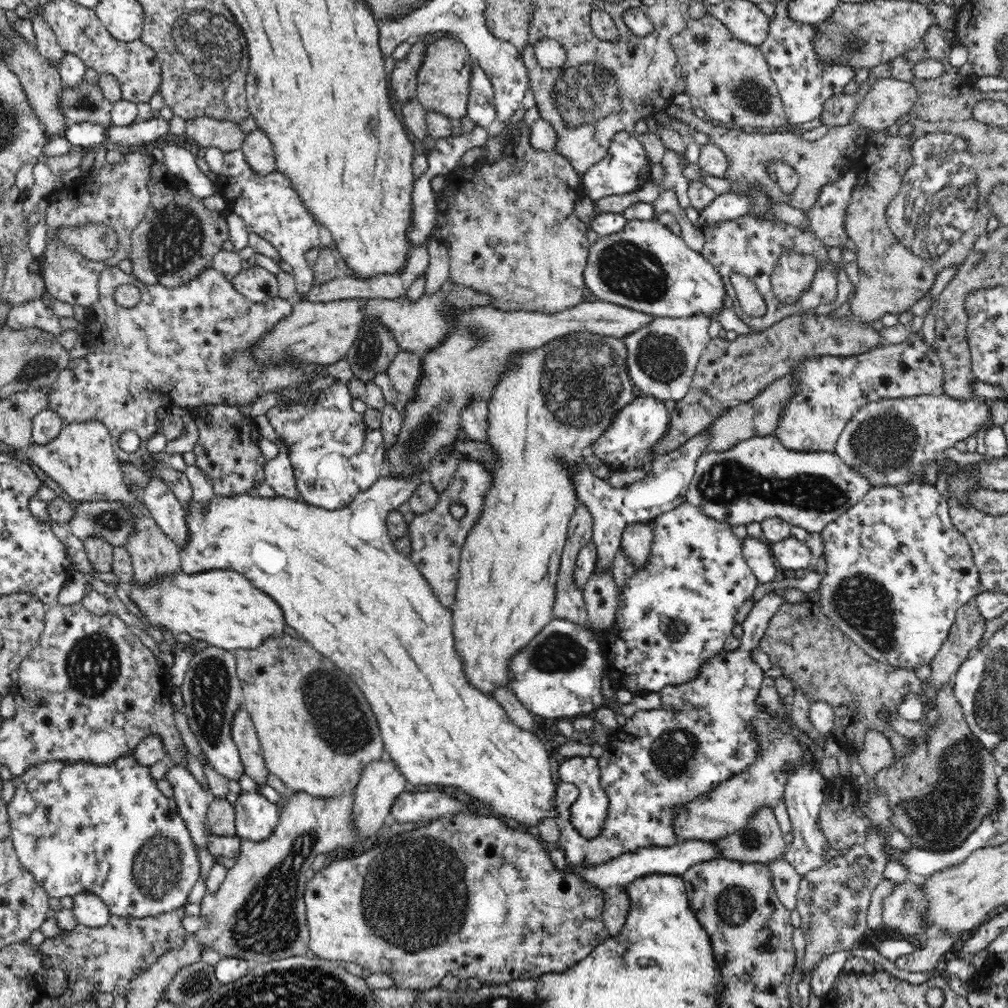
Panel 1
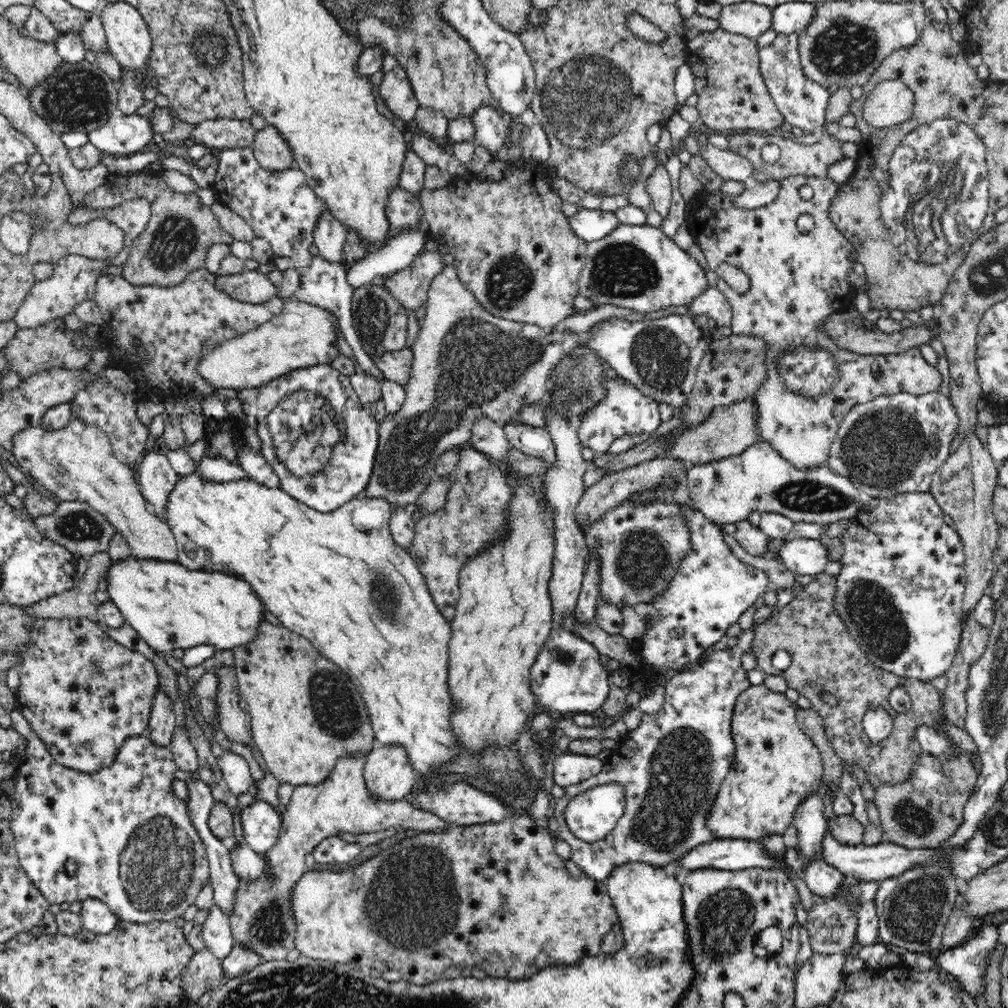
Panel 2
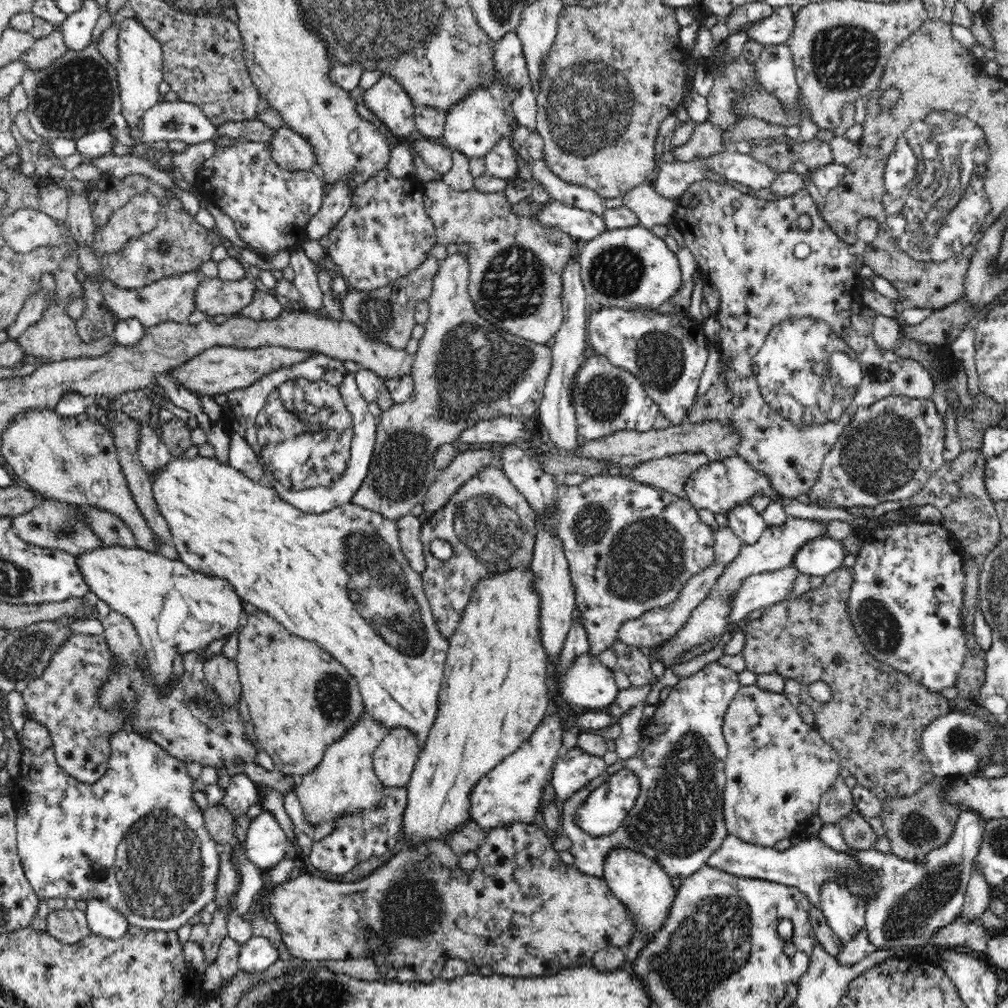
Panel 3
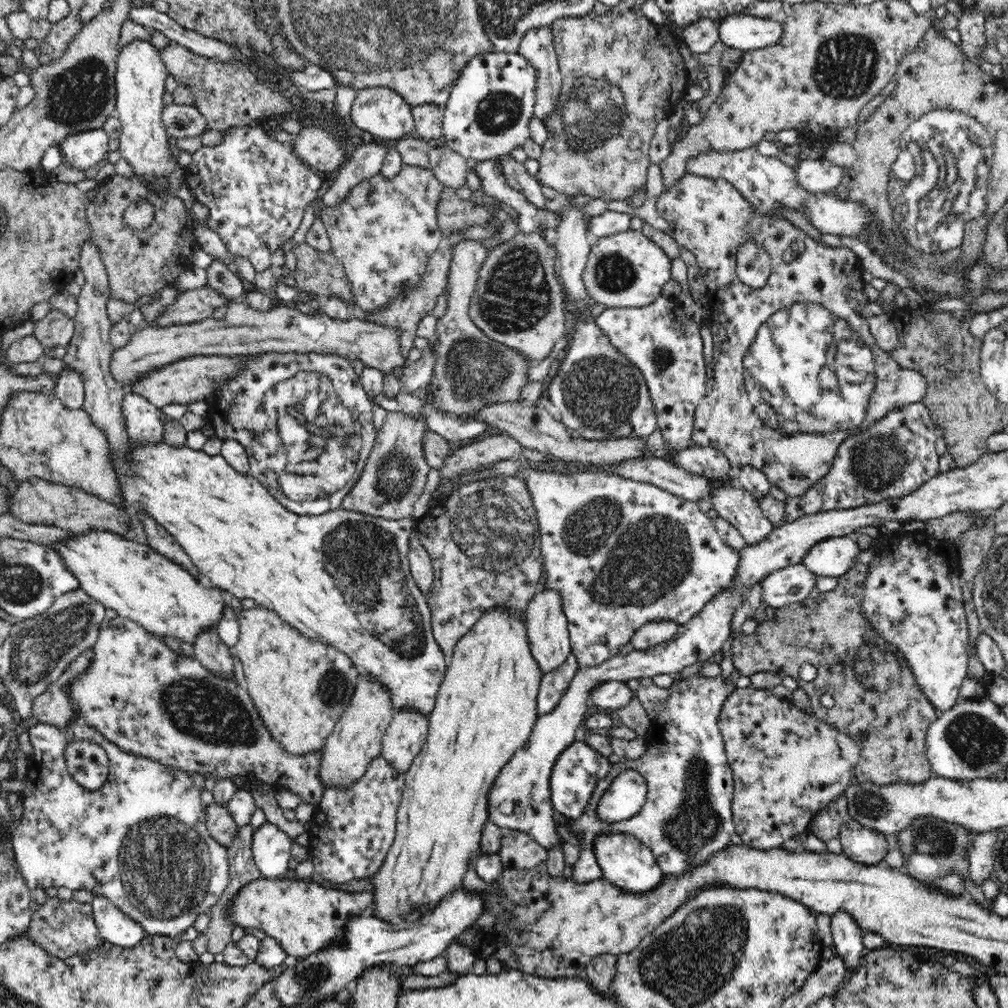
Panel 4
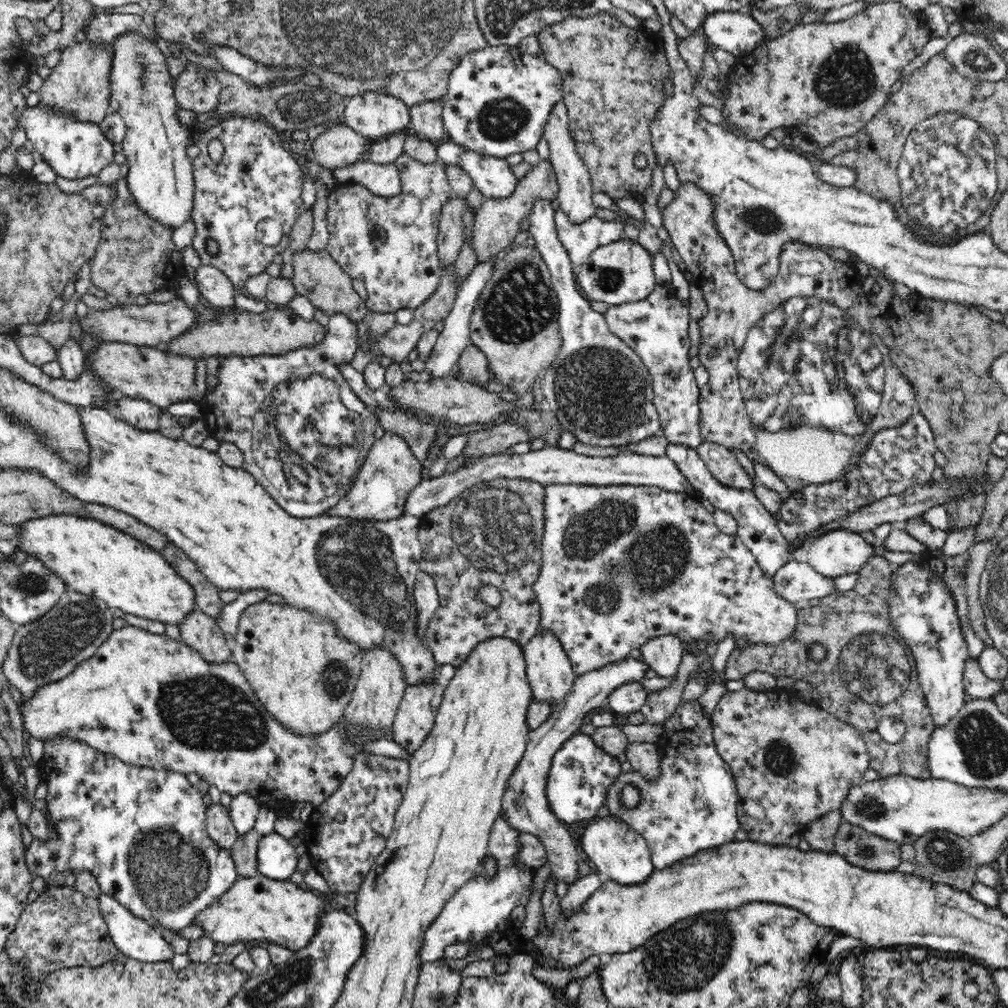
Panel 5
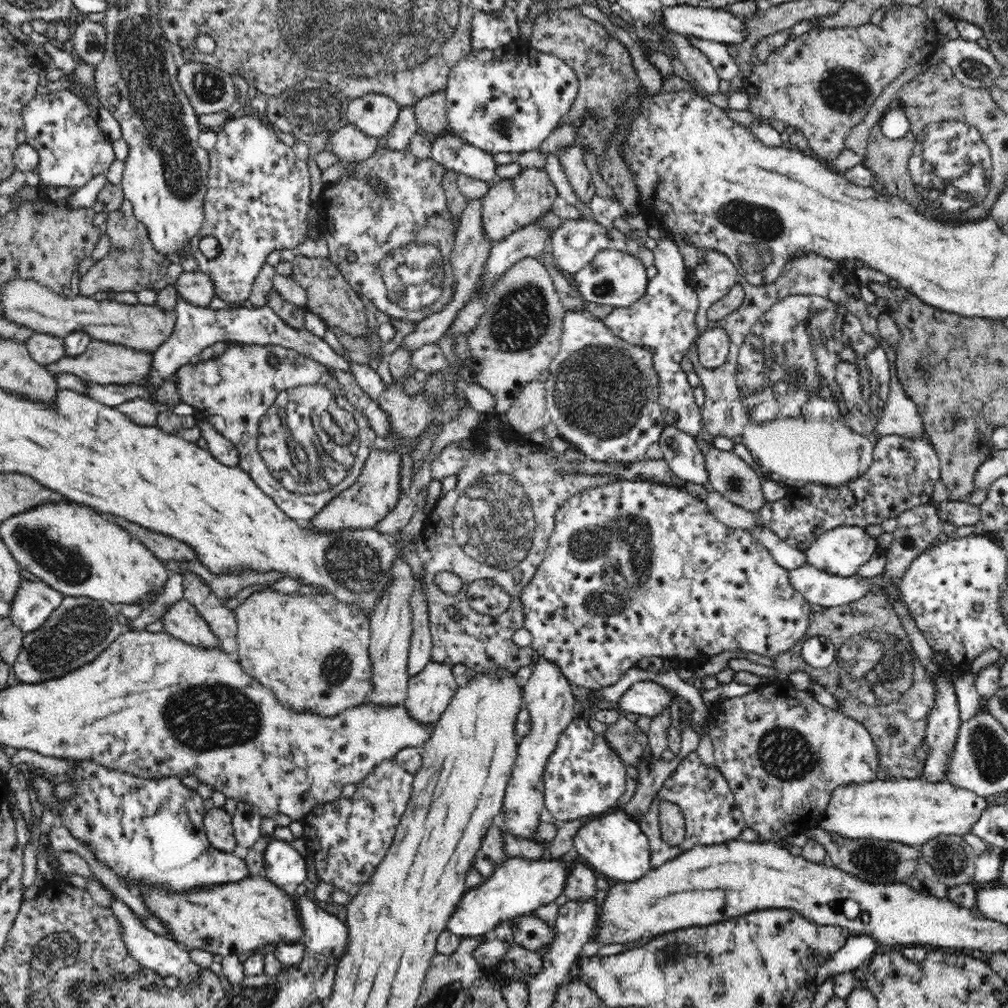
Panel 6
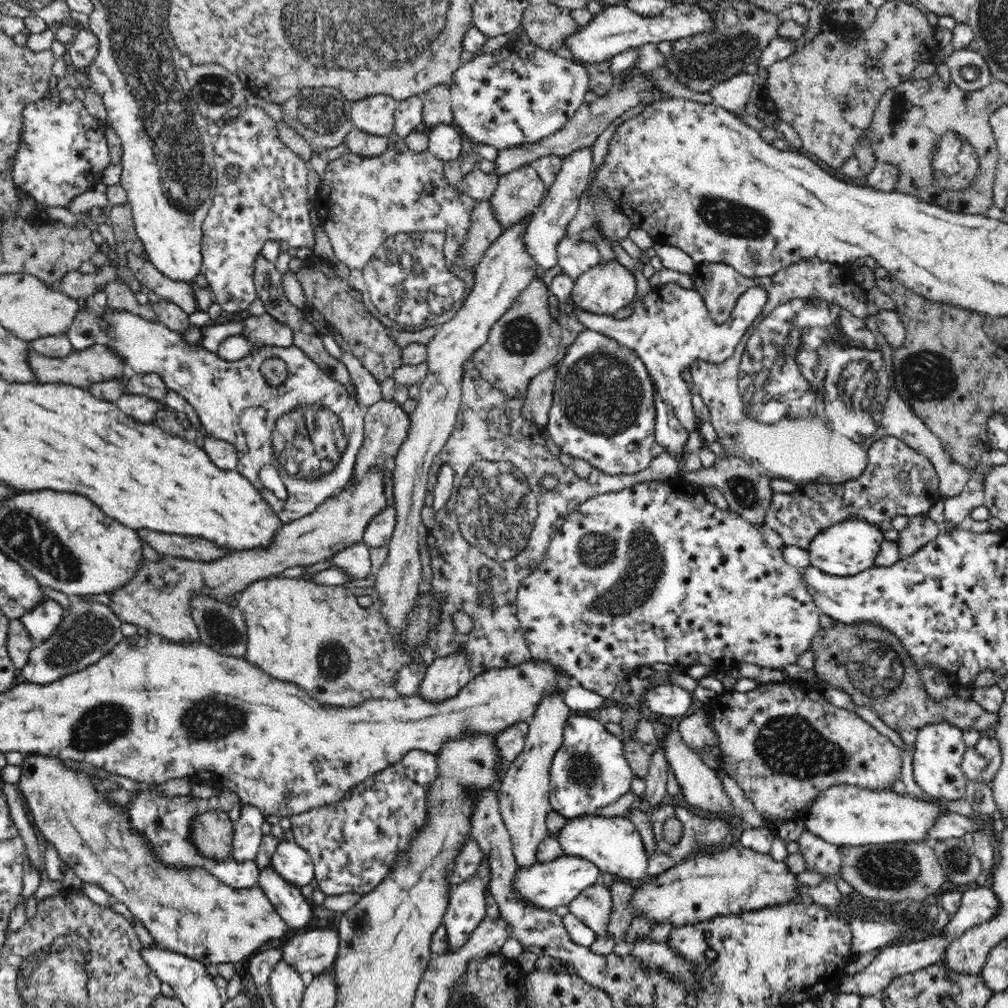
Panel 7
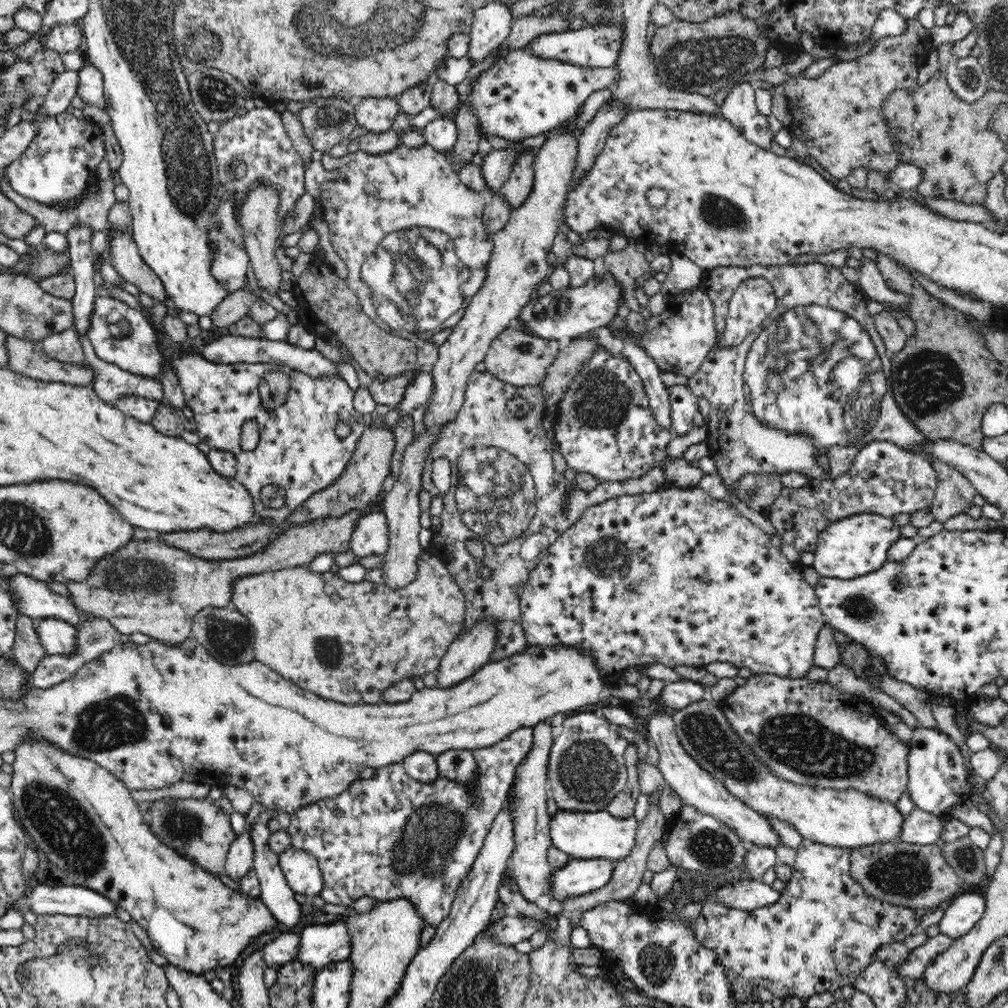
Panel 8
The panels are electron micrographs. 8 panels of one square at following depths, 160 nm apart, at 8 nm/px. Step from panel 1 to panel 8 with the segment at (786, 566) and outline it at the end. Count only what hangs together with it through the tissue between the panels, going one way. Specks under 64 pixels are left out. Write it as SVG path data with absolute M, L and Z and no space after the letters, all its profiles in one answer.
M867 513L856 514L834 522L820 534L813 552L814 562L811 567L820 577L842 580L850 580L878 570L888 560L888 549L902 538L901 528L896 526L892 517L886 518Z

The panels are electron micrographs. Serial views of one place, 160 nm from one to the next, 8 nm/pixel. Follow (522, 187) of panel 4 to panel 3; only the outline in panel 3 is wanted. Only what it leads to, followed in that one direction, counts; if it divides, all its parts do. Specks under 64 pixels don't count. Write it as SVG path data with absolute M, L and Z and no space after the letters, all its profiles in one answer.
M509 139L499 140L499 143L485 156L485 171L506 182L519 180L516 155Z

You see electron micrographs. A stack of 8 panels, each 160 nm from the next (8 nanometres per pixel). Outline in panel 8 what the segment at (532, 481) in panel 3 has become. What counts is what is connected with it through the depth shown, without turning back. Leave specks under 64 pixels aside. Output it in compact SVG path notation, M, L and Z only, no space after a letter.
M671 487L668 490L638 494L638 496L620 496L590 506L584 516L562 534L556 542L547 548L546 558L532 569L525 582L524 594L520 600L520 620L529 645L575 646L580 650L589 650L599 668L605 674L607 686L619 683L622 673L629 666L640 666L660 662L664 666L705 667L710 663L732 663L738 668L748 668L753 673L775 674L784 678L802 678L814 666L813 656L820 629L825 618L819 608L819 601L808 582L804 581L800 567L786 559L784 553L772 545L771 538L752 524L751 519L738 513L737 506L727 500L716 500L700 487L684 489Z

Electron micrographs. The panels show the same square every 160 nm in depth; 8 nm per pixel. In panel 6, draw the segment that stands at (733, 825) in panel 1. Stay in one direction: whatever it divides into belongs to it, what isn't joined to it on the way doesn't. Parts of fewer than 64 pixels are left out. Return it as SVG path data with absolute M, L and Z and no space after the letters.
M768 682L765 683L762 690L754 690L742 696L718 700L710 708L706 728L713 746L713 754L717 768L724 775L728 786L734 793L735 801L739 809L743 812L747 826L755 830L763 842L781 843L790 835L802 834L806 829L817 826L821 817L824 815L826 806L828 806L828 800L830 800L832 790L838 786L862 784L878 779L877 772L880 770L880 757L878 749L874 744L874 739L872 739L872 735L870 735L868 729L861 722L854 720L853 717L846 716L839 710L818 703L808 690L804 691L790 688L787 682Z

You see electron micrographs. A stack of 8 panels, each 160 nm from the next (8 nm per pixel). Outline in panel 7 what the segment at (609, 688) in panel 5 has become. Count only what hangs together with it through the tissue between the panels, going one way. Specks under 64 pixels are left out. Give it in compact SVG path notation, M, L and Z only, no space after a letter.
M600 882L586 887L569 904L569 912L590 927L597 938L611 937L608 925L612 909L610 889L600 885Z

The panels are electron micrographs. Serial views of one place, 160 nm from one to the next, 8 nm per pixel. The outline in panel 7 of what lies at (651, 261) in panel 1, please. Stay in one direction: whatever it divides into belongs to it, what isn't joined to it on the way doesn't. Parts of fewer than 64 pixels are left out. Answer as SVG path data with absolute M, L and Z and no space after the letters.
M619 262L598 263L575 279L570 298L566 302L558 302L556 306L549 305L548 311L554 321L559 321L564 314L576 316L578 311L613 316L615 312L634 301L634 296L636 296L636 280L630 271Z

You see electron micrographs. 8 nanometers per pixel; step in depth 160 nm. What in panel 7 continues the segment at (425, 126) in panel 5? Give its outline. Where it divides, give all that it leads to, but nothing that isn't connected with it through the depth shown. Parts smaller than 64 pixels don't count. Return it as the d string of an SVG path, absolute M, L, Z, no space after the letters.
M437 84L419 96L423 100L423 121L427 125L453 125L454 111L452 111L451 105L451 85Z

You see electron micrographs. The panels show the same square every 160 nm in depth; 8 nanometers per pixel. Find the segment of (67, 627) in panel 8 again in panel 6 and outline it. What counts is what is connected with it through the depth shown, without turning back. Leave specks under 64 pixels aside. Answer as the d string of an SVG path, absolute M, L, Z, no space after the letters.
M24 579L19 587L9 617L23 633L34 632L61 606L65 597L42 581Z

